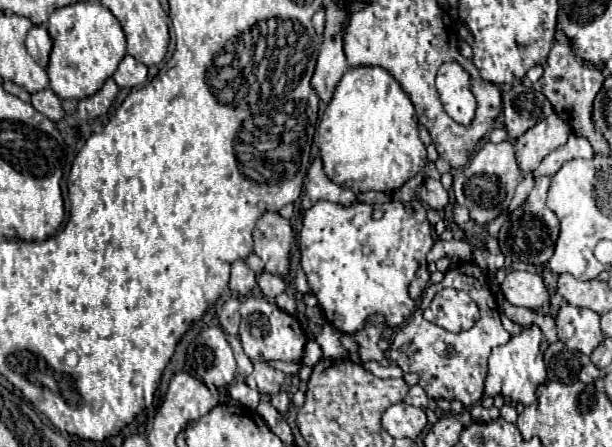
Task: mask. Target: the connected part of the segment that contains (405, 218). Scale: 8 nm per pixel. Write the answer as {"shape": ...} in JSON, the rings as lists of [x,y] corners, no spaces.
{"shape":[[[320,201],[306,211],[304,225],[300,231],[302,269],[306,273],[310,291],[316,295],[318,305],[324,311],[330,325],[334,325],[338,331],[346,335],[360,331],[364,323],[378,313],[384,315],[384,327],[398,327],[410,317],[410,313],[414,313],[416,303],[408,295],[408,285],[412,281],[412,275],[418,271],[420,261],[426,257],[432,245],[432,227],[426,219],[426,207],[420,205],[420,201],[410,203],[410,207],[402,207],[400,203],[358,203],[352,207],[342,207]]]}

